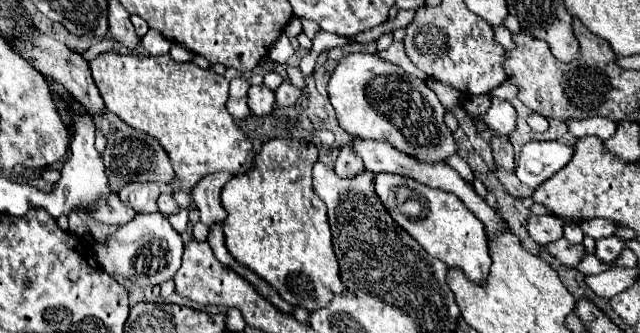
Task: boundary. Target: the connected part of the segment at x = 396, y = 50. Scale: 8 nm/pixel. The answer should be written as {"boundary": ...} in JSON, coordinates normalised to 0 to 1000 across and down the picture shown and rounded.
{"boundary":[[[614,123],[614,129],[611,129],[611,141],[608,141],[605,153],[592,159],[592,171],[595,171],[595,177],[602,177],[602,183],[608,183],[608,189],[617,189],[617,195],[630,201],[633,213],[639,213],[639,219],[652,225],[655,237],[664,237],[664,231],[667,231],[667,225],[664,225],[655,201],[648,201],[648,195],[639,183],[639,171],[633,165],[630,123]]]}

